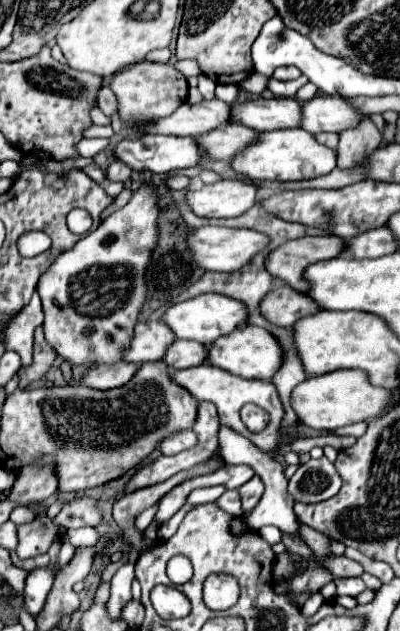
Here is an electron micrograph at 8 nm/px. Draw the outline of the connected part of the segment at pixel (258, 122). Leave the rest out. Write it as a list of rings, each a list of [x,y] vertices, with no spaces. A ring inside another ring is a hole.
[[[259,98],[245,104],[233,104],[231,122],[245,124],[259,132],[285,130],[301,126],[301,104],[295,98]]]

